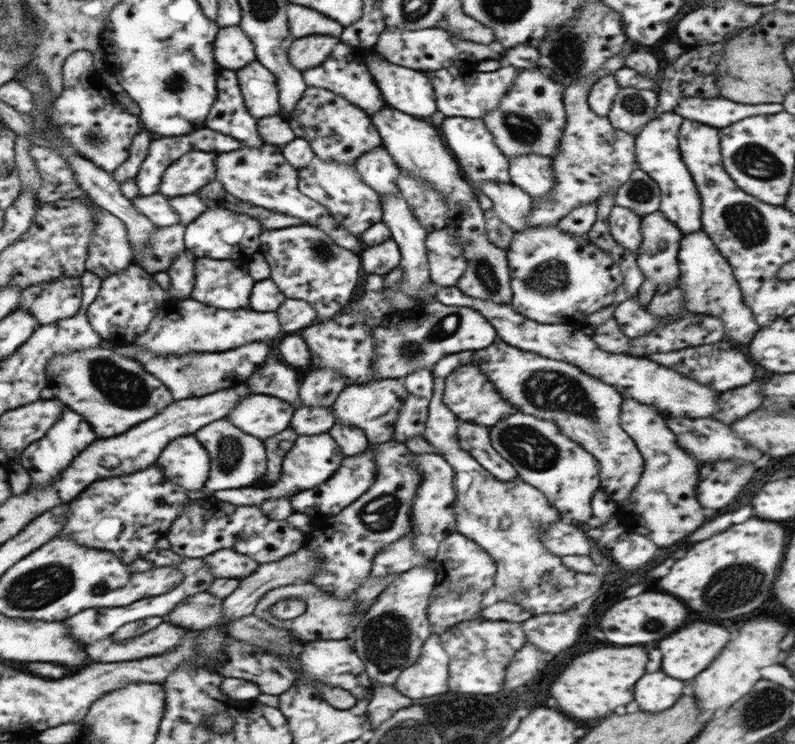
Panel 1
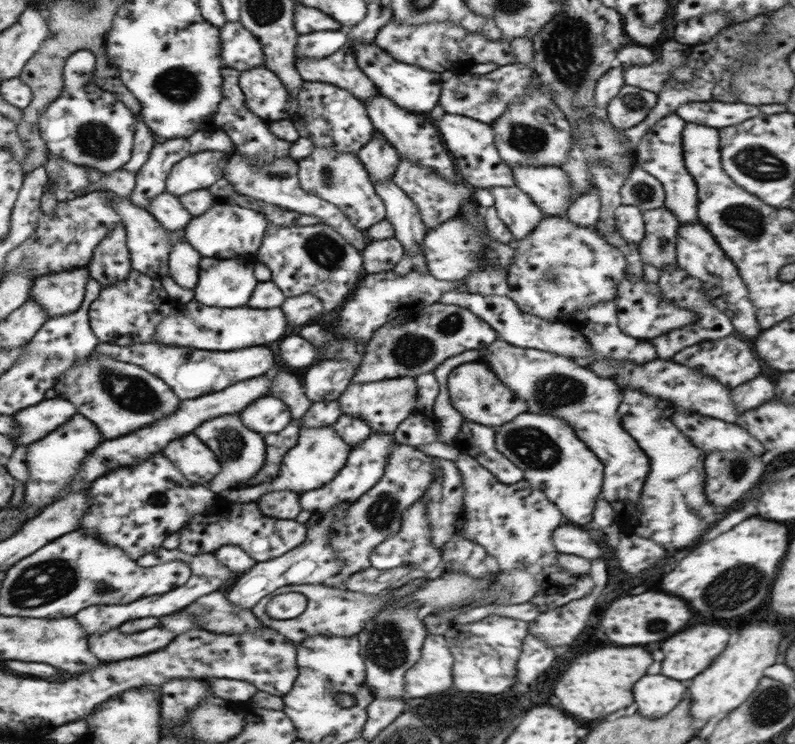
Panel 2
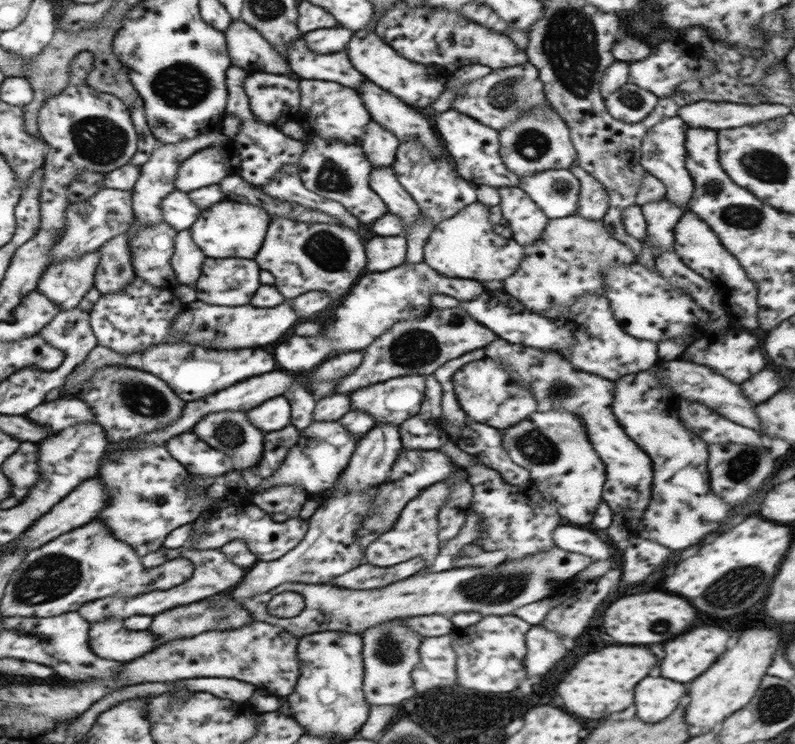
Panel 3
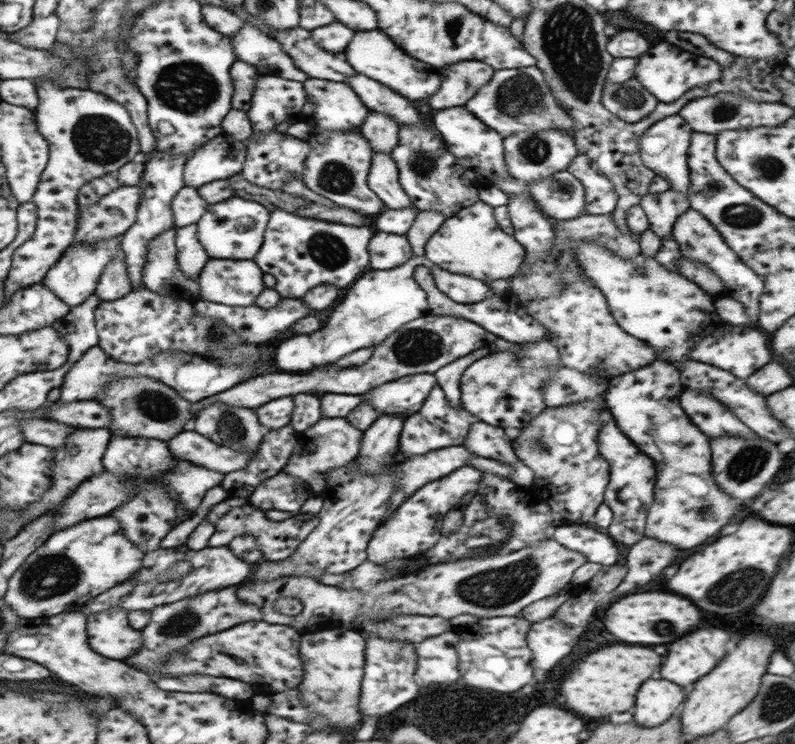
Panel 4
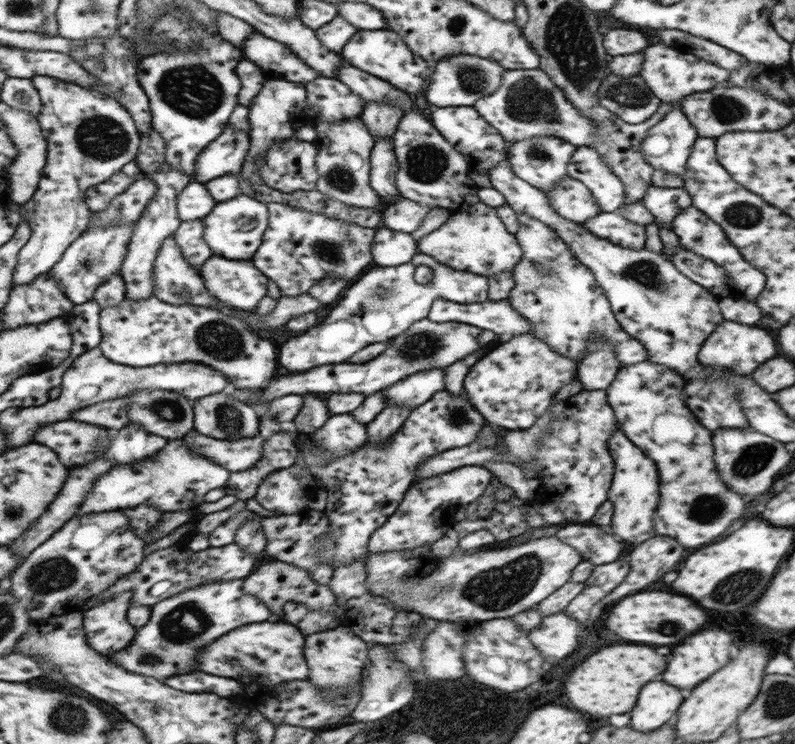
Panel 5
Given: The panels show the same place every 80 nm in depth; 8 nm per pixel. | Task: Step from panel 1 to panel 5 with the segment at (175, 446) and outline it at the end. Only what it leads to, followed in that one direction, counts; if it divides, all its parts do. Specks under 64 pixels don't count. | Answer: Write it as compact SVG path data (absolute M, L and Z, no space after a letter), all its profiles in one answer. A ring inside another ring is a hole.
M194 429L181 440L198 450L210 462L215 462L230 472L238 472L238 470L250 468L262 456L260 452L266 438L256 436L250 440L246 438L238 442L226 442L226 440L220 442L220 440L199 434Z

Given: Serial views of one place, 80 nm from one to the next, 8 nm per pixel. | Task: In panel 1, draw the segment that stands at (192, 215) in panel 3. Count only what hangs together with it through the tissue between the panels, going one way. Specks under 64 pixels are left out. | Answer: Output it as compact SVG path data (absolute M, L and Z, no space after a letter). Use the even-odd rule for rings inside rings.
M156 193L145 197L139 196L131 201L136 210L149 218L157 227L165 227L180 223L178 213L174 212L167 198L168 196Z

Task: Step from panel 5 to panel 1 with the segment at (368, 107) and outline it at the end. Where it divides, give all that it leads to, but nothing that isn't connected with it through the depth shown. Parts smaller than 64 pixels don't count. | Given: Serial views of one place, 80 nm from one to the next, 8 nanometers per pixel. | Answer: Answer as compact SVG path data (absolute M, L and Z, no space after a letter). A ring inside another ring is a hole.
M383 145L369 150L355 162L356 170L364 184L373 188L379 196L401 194L397 185L400 170Z

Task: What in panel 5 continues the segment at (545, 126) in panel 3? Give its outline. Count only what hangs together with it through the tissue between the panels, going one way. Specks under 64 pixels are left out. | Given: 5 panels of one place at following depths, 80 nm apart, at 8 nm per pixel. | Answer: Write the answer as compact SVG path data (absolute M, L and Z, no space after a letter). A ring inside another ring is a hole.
M557 136L530 137L508 143L507 155L512 172L542 192L548 192L564 178L564 175L567 174L568 163L577 149L577 146Z

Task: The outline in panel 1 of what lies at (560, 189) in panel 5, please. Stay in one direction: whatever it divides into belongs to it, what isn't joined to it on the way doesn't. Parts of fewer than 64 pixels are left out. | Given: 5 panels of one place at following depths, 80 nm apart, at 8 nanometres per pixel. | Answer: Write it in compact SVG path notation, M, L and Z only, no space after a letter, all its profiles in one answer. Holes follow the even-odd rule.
M523 154L510 158L509 175L511 182L525 190L532 198L549 197L555 185L552 159L541 154Z

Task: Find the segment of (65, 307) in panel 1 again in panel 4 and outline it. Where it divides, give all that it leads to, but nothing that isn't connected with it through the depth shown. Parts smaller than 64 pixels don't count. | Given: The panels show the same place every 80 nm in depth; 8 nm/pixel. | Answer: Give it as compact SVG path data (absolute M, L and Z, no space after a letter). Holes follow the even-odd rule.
M123 235L112 238L101 238L96 242L79 242L68 246L56 264L48 269L42 284L49 288L64 304L75 307L82 304L88 296L95 292L97 282L104 267L115 257L115 250L120 245Z

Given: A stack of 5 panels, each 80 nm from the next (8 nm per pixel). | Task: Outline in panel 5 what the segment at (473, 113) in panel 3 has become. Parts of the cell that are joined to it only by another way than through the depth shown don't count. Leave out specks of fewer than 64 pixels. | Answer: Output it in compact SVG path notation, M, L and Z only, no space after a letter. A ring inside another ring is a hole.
M540 67L530 70L507 70L502 75L499 89L479 98L473 107L507 142L530 137L557 136L579 147L597 141L597 124L568 102L564 91L557 88Z

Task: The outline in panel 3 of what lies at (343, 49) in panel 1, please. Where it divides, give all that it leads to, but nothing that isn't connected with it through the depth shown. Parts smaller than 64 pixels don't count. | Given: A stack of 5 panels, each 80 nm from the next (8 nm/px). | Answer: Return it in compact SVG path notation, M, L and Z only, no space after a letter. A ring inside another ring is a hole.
M303 33L289 44L288 52L289 67L300 80L337 82L356 91L365 82L365 76L354 68L346 50L331 55L316 54L306 46Z

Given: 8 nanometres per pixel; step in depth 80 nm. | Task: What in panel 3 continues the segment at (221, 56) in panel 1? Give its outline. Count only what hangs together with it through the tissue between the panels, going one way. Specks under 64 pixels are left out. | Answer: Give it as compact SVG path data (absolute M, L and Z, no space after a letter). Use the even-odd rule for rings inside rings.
M235 20L223 33L232 66L239 66L249 72L267 72L299 78L289 67L288 59L280 56L277 50L274 50L272 45L250 25Z

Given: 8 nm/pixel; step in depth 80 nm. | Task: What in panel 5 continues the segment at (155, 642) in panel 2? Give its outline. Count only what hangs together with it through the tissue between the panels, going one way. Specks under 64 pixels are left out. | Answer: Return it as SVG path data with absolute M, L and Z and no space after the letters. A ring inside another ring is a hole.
M122 592L120 596L84 612L86 640L96 652L110 656L118 650L124 650L134 640L136 628L130 626L124 616L128 612L130 598L130 592ZM110 602L124 602L124 606L110 606Z

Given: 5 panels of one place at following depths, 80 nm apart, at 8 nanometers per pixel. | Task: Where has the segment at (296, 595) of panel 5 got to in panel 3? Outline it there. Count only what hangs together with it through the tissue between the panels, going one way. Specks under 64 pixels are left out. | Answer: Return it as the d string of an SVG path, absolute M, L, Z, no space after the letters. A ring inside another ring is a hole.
M555 546L546 552L531 554L520 560L505 560L492 568L471 566L453 567L441 572L430 571L430 573L412 575L372 590L350 590L330 583L287 582L278 586L274 592L256 596L252 614L258 622L280 626L290 634L294 634L296 638L314 634L314 632L324 632L324 630L362 634L367 628L376 626L379 622L431 614L447 616L447 614L455 615L462 611L480 611L483 616L504 616L513 614L513 610L519 606L555 595L558 586L573 579L578 572L582 572L592 562L591 558L586 558L582 554L566 552ZM286 590L303 596L304 606L306 606L302 608L304 612L294 618L270 616L266 610L268 600Z

